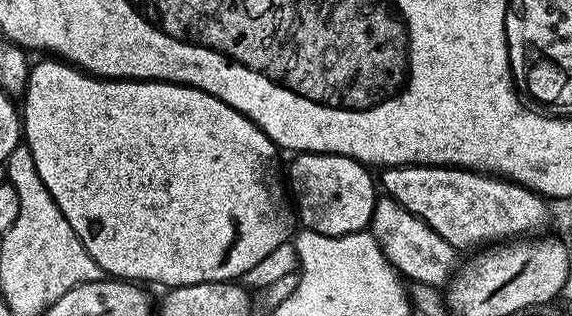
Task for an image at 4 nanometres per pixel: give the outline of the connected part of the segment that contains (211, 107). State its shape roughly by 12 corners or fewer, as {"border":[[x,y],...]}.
{"border":[[31,68],[24,144],[101,276],[241,281],[300,232],[190,85]]}

